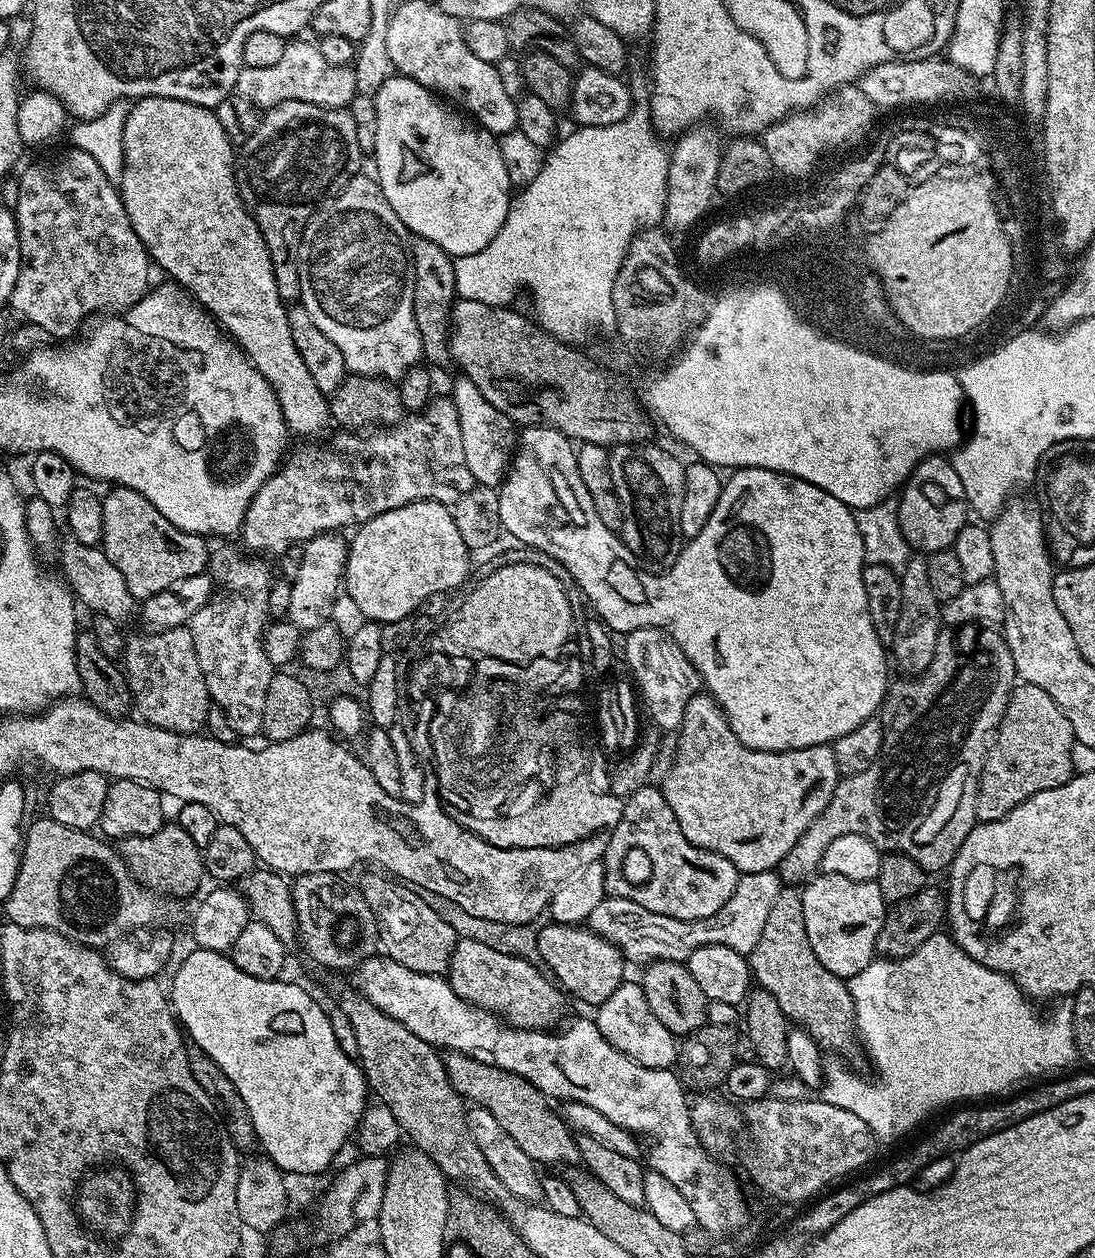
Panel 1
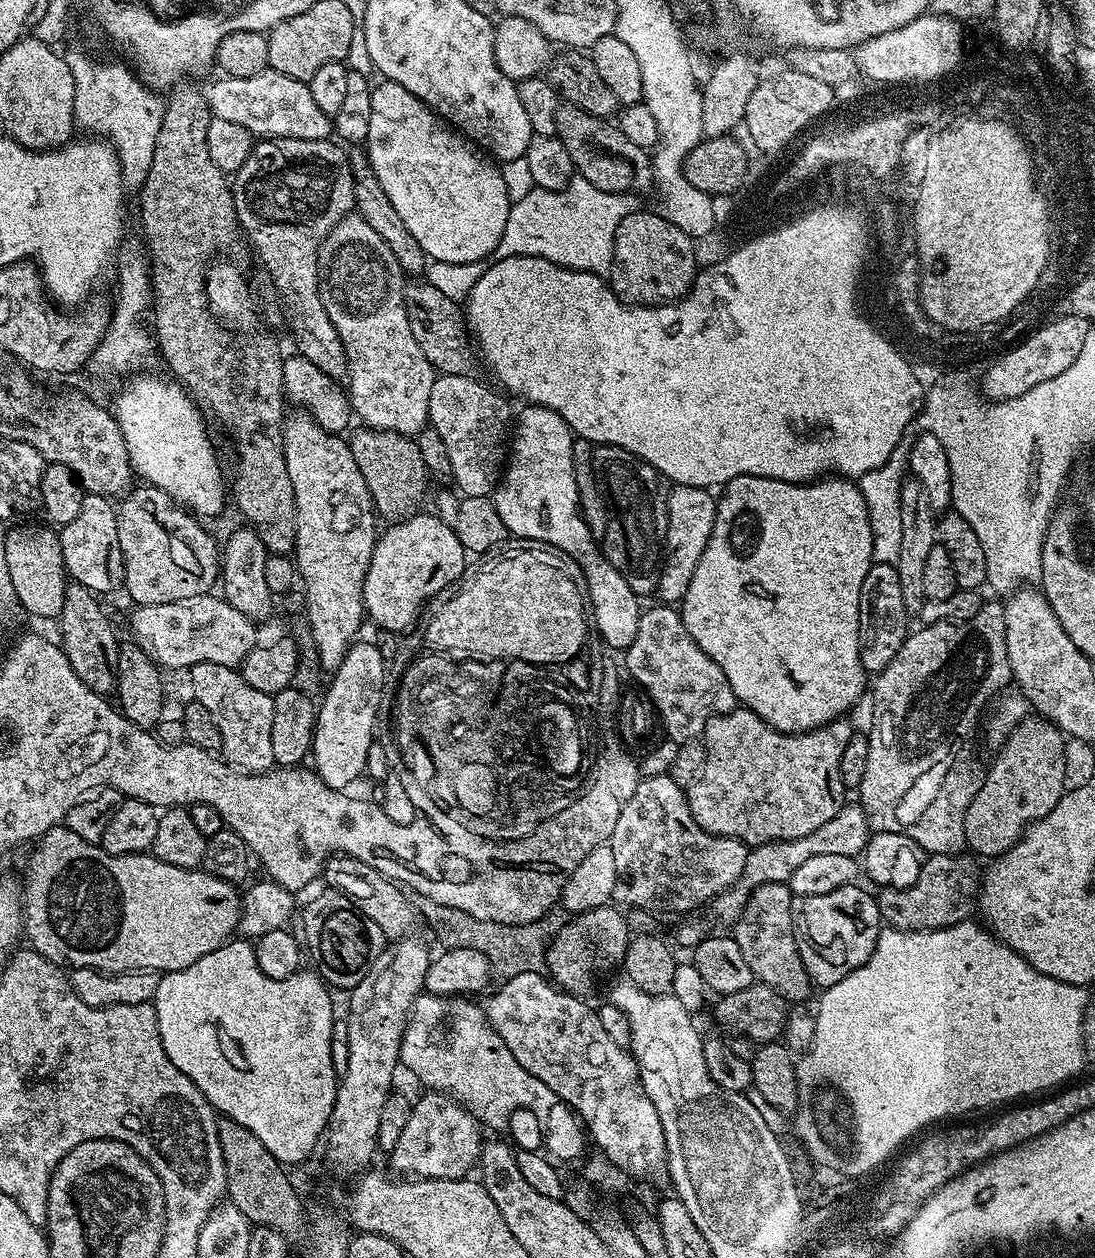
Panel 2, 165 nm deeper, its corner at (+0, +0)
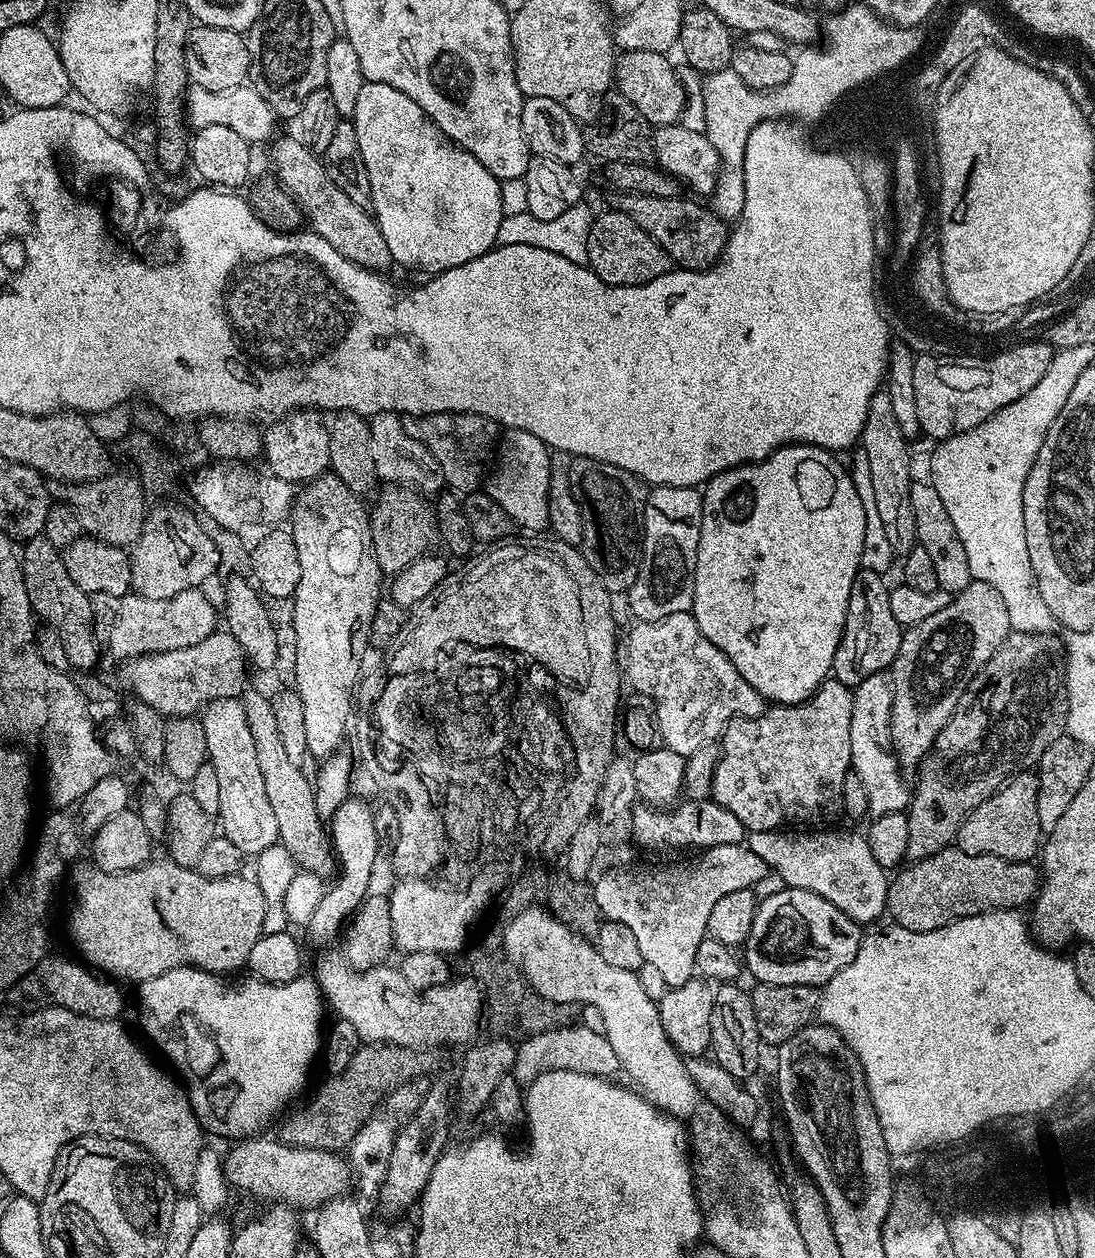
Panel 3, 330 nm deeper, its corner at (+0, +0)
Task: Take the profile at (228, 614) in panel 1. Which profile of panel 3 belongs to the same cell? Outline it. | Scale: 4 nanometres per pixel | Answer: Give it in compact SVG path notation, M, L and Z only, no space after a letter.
M239 699L216 700L203 709L199 717L202 722L202 730L206 730L206 750L208 751L208 763L214 766L218 773L218 787L222 795L218 801L219 827L238 850L242 850L245 857L255 858L262 850L278 843L278 821L274 819L274 809L270 807L270 798L266 798L266 785L262 783L262 774L258 770L258 753L254 751L254 738L250 735L250 726L246 718L246 710Z

